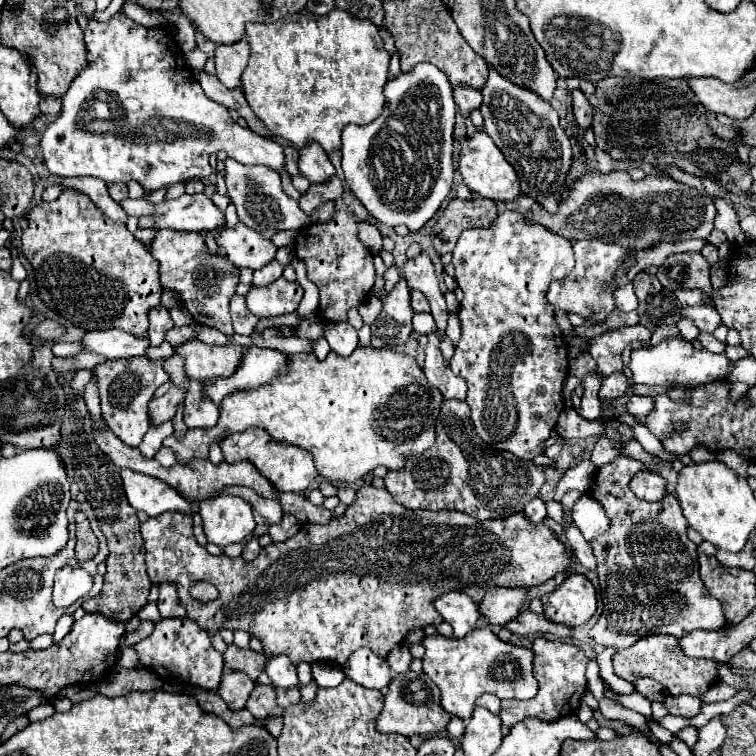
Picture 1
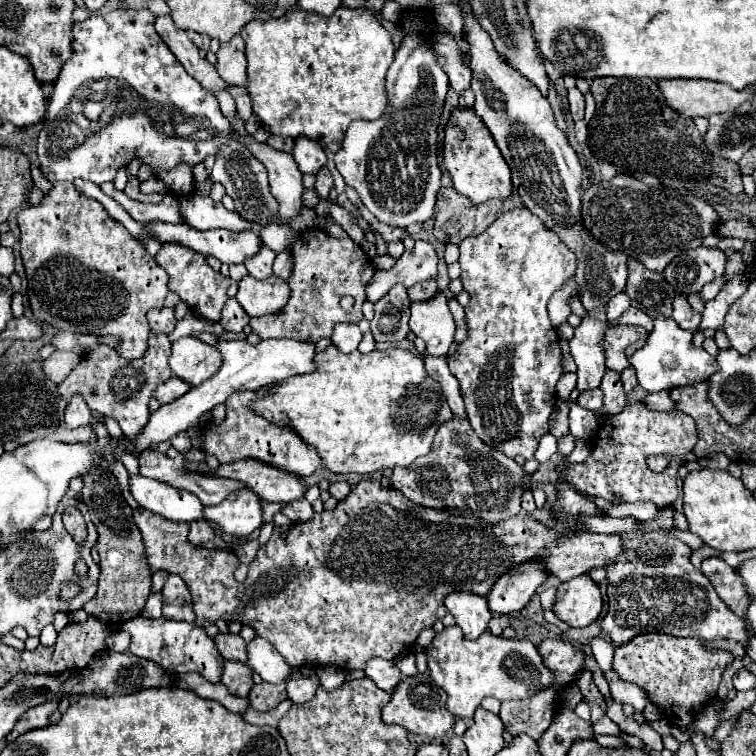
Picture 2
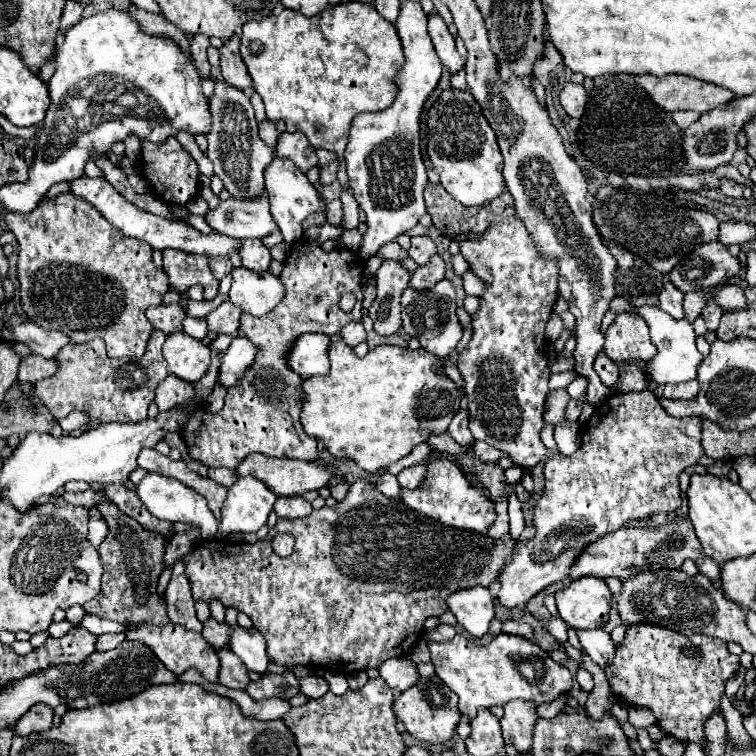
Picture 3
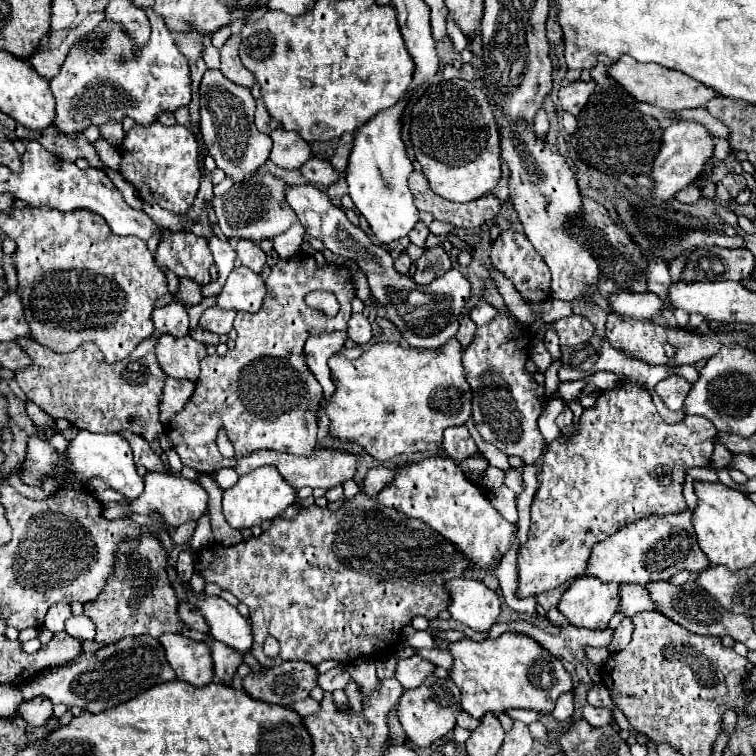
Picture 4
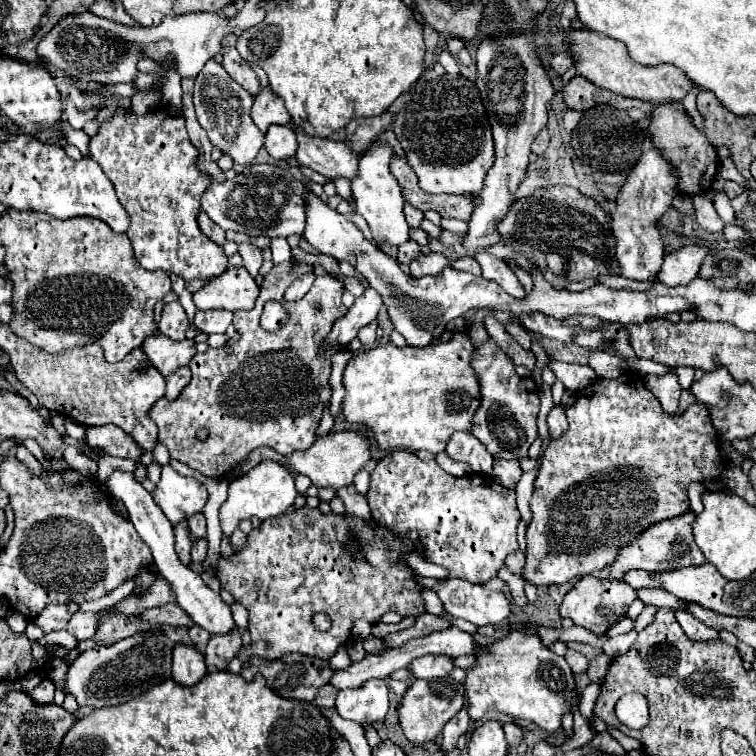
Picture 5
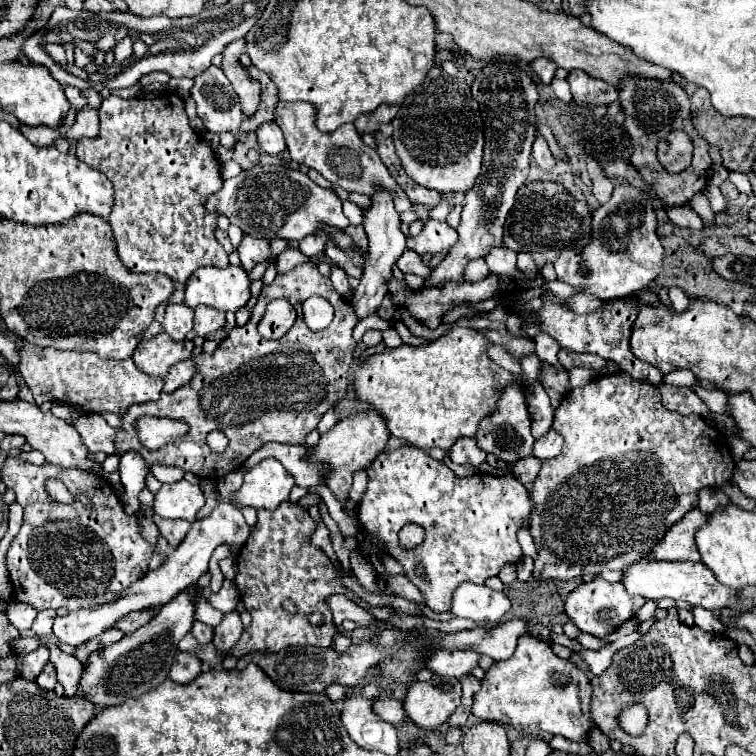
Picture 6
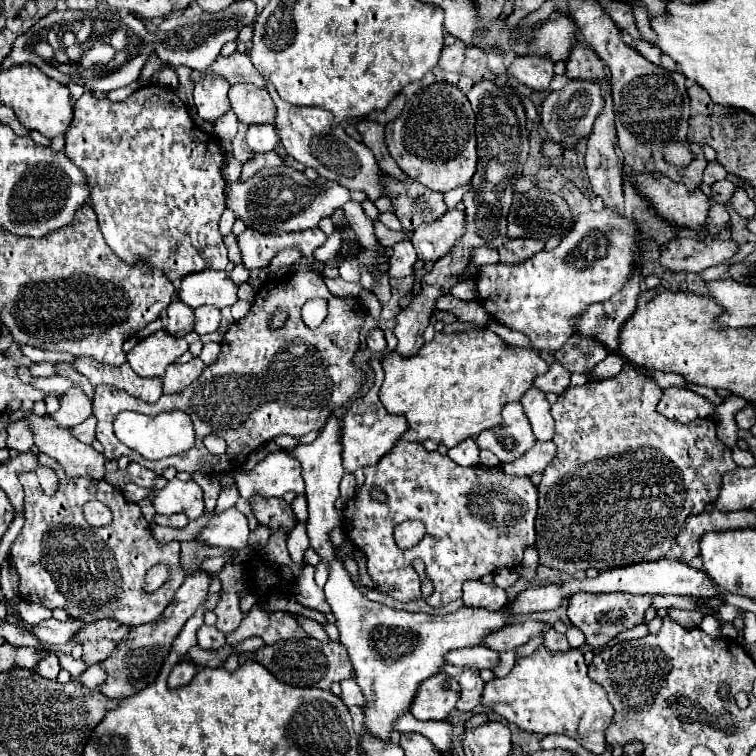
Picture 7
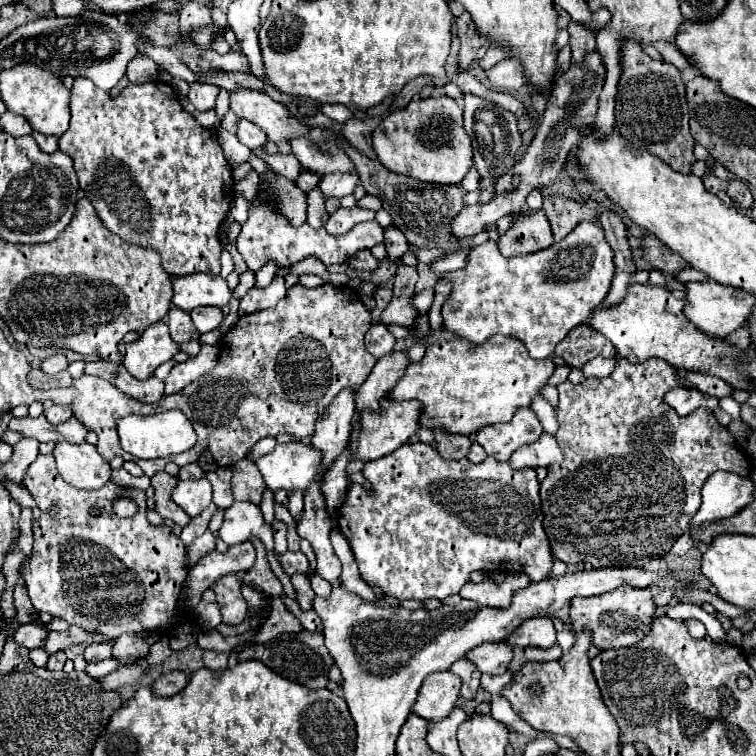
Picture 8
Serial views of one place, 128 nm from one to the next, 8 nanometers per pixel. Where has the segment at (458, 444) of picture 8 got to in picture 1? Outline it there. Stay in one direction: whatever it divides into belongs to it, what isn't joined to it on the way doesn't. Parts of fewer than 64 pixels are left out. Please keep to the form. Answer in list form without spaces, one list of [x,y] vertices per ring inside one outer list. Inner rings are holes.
[[[438,336],[428,338],[426,346],[426,360],[424,360],[424,374],[434,388],[442,392],[446,400],[464,400],[466,398],[466,380],[452,374],[448,360],[440,354],[440,340]]]

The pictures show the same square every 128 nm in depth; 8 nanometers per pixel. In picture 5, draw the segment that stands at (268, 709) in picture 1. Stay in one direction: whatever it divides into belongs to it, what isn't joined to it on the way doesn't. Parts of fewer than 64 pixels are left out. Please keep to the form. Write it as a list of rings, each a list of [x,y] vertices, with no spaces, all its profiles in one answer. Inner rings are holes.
[[[292,652],[292,654],[286,654],[278,660],[264,660],[264,658],[250,658],[248,662],[244,662],[242,666],[242,672],[240,672],[246,680],[252,680],[256,674],[262,674],[266,678],[266,684],[270,690],[274,690],[278,696],[284,696],[284,698],[294,698],[294,700],[306,700],[306,702],[312,702],[318,694],[318,690],[330,682],[332,674],[334,674],[334,668],[330,666],[328,660],[320,660],[316,656],[306,656],[306,654],[298,654],[298,652]]]

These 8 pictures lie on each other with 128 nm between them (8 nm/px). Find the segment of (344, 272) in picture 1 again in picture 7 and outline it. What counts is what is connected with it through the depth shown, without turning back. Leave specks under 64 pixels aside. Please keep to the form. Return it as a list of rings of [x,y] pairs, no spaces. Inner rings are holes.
[[[298,268],[292,276],[284,280],[264,284],[258,290],[256,300],[244,320],[234,322],[224,334],[220,358],[214,364],[206,366],[198,380],[194,380],[188,388],[178,394],[164,394],[156,404],[156,410],[162,412],[170,412],[176,408],[190,414],[196,430],[196,444],[186,454],[148,462],[136,452],[130,452],[130,448],[126,448],[114,436],[112,422],[114,416],[122,410],[136,410],[142,414],[142,400],[106,384],[94,386],[92,414],[98,420],[96,440],[104,446],[106,460],[118,460],[120,456],[128,456],[130,460],[140,460],[142,466],[146,464],[154,474],[162,474],[166,466],[174,466],[178,472],[184,470],[190,474],[202,472],[202,468],[210,468],[212,474],[220,474],[224,470],[236,470],[244,464],[250,452],[280,434],[304,436],[312,430],[320,430],[326,424],[328,416],[336,408],[344,406],[366,382],[366,374],[354,364],[354,356],[360,348],[362,314],[364,310],[356,298],[332,296],[322,282],[322,276],[310,272],[308,268]],[[310,298],[328,300],[328,316],[314,330],[308,328],[300,316],[300,308]],[[278,310],[286,310],[288,318],[282,328],[272,328],[270,316],[274,316]],[[250,400],[264,402],[250,412]],[[206,434],[224,438],[226,452],[220,456],[206,454],[204,458],[202,438]]]

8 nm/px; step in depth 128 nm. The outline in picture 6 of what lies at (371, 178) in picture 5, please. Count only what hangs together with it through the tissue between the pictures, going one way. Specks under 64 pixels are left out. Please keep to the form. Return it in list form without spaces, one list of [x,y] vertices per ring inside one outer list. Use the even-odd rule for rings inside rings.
[[[378,192],[376,196],[372,196],[372,208],[368,208],[364,214],[364,230],[368,234],[370,246],[368,246],[364,268],[362,268],[364,276],[360,278],[360,286],[354,290],[354,296],[352,296],[352,306],[358,318],[364,318],[380,308],[380,302],[388,292],[388,282],[392,280],[392,266],[406,248],[406,236],[400,232],[398,212],[394,210],[394,204],[386,192]]]

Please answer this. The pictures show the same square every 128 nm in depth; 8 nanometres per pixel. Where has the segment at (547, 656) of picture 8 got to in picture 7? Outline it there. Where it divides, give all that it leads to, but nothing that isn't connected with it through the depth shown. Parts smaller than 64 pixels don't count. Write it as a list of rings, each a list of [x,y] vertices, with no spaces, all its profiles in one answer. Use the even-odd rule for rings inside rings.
[[[548,628],[544,632],[544,646],[550,652],[566,652],[566,650],[570,650],[570,644],[568,644],[566,636],[564,634],[558,634],[554,628]]]

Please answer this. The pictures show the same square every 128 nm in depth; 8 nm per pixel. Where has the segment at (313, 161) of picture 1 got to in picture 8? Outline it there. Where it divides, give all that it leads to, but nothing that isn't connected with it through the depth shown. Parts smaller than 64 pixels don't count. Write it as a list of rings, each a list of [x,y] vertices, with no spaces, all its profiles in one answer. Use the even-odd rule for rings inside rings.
[[[238,120],[236,138],[242,144],[246,144],[248,148],[258,148],[258,146],[264,146],[264,142],[266,142],[266,134],[248,120]]]

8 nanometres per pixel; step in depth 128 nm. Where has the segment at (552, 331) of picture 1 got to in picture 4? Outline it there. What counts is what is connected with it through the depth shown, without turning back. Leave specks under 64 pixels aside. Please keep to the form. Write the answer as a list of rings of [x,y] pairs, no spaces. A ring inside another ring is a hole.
[[[508,230],[496,238],[492,244],[492,264],[496,270],[500,270],[506,278],[510,278],[516,286],[516,290],[522,294],[524,300],[544,300],[550,296],[550,270],[546,268],[546,262],[538,252],[534,252],[534,246],[528,242],[528,238],[516,230]],[[498,314],[488,326],[476,330],[472,344],[464,350],[462,364],[472,388],[472,418],[480,436],[506,456],[520,456],[526,464],[538,462],[544,438],[538,430],[538,416],[544,406],[544,386],[526,372],[530,338],[526,326]]]

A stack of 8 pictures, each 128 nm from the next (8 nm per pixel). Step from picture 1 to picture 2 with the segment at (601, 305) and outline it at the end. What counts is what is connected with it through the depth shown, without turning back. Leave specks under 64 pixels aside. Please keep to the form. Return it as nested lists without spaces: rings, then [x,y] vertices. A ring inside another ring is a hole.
[[[568,280],[558,292],[554,292],[554,296],[550,298],[548,304],[548,314],[552,320],[552,326],[558,328],[568,316],[570,316],[570,308],[568,308],[568,298],[570,296],[578,296],[578,284],[574,284],[574,280]]]

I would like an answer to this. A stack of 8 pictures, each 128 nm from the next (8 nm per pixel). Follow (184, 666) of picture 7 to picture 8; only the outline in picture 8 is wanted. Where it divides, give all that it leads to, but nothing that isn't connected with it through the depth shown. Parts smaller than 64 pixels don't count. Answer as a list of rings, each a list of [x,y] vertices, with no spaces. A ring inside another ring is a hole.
[[[170,672],[170,674],[162,674],[154,684],[152,684],[152,692],[156,696],[174,696],[178,694],[184,686],[186,686],[188,678],[184,672]]]

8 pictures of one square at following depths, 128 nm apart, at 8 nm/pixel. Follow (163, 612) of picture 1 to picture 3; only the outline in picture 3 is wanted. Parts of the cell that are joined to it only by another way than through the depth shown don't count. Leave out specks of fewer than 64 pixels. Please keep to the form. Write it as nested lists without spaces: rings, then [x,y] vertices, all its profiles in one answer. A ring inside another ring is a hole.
[[[176,560],[176,564],[174,564],[172,580],[166,588],[166,606],[168,606],[168,616],[170,616],[172,624],[180,624],[192,632],[202,630],[202,624],[196,618],[194,598],[190,592],[190,582],[184,574],[184,562],[182,560]]]

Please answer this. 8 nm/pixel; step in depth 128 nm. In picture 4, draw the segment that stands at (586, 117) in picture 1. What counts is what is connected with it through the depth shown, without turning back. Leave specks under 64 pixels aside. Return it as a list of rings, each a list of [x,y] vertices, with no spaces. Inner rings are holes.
[[[576,80],[576,82],[570,82],[568,86],[562,86],[558,96],[560,96],[560,104],[566,112],[570,112],[572,116],[576,116],[588,102],[590,94],[594,92],[596,88],[596,82],[594,80]]]

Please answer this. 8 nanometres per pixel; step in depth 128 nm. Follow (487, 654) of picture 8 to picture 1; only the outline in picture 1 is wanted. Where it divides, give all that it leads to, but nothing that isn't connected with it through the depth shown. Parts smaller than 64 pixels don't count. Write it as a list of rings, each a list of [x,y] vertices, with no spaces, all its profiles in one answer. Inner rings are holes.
[[[370,648],[356,650],[350,656],[350,660],[344,664],[344,672],[350,680],[366,688],[376,688],[376,690],[384,690],[386,684],[390,684],[392,680],[388,662],[380,656],[374,656]]]

